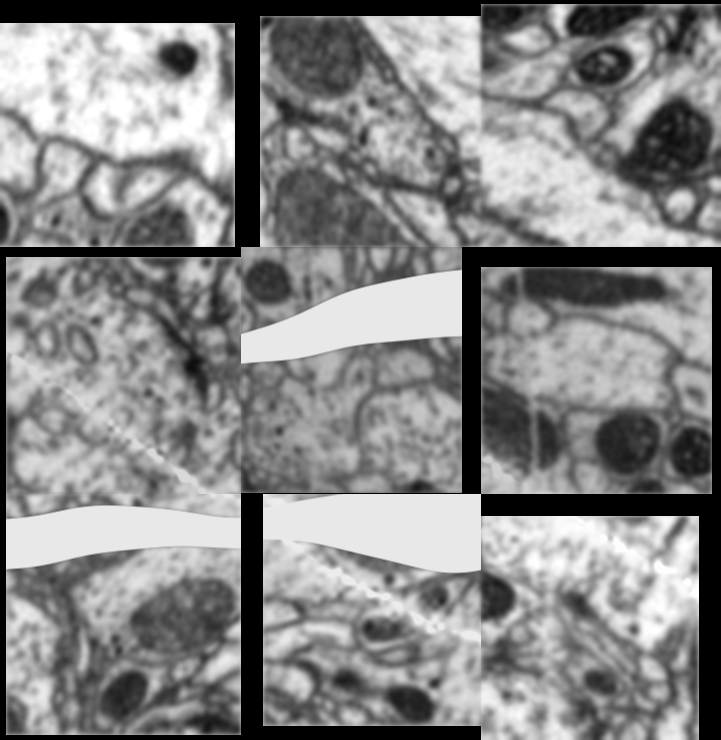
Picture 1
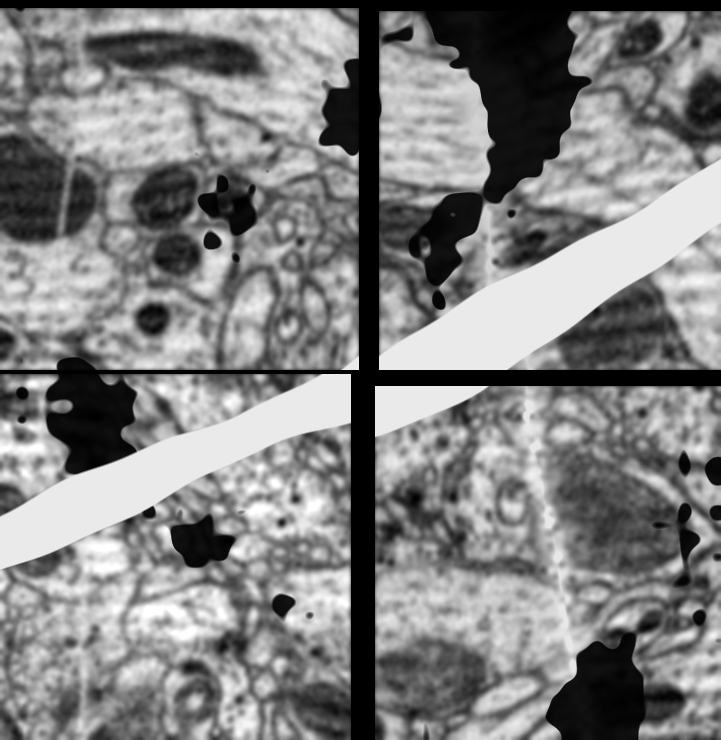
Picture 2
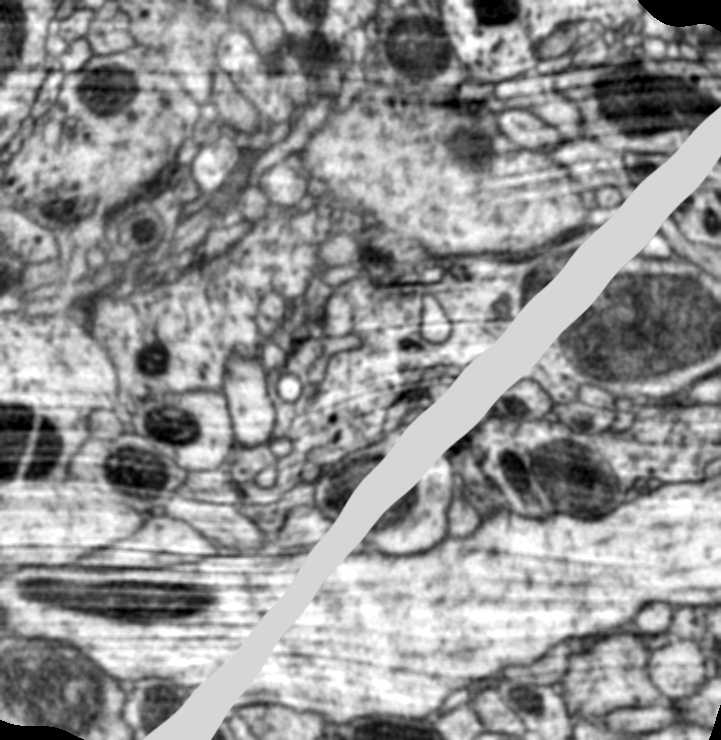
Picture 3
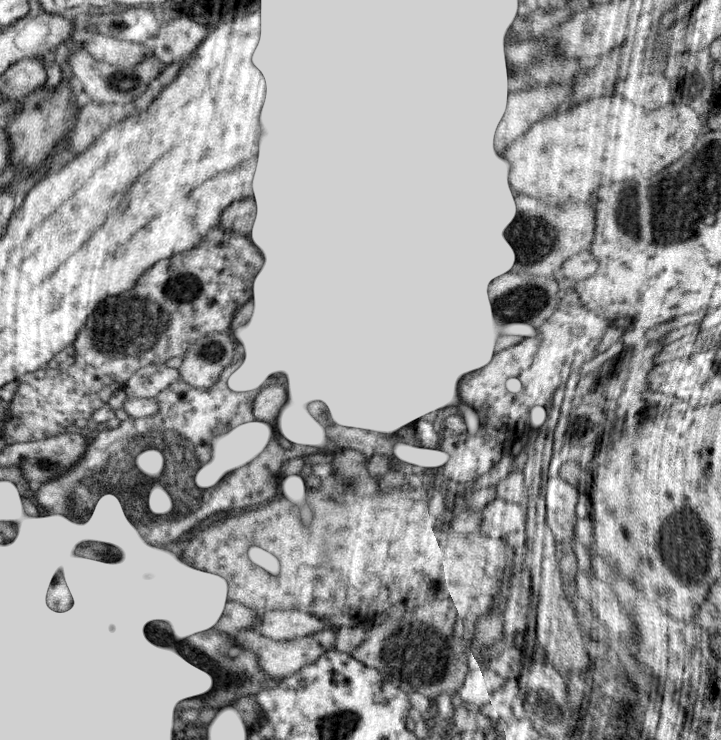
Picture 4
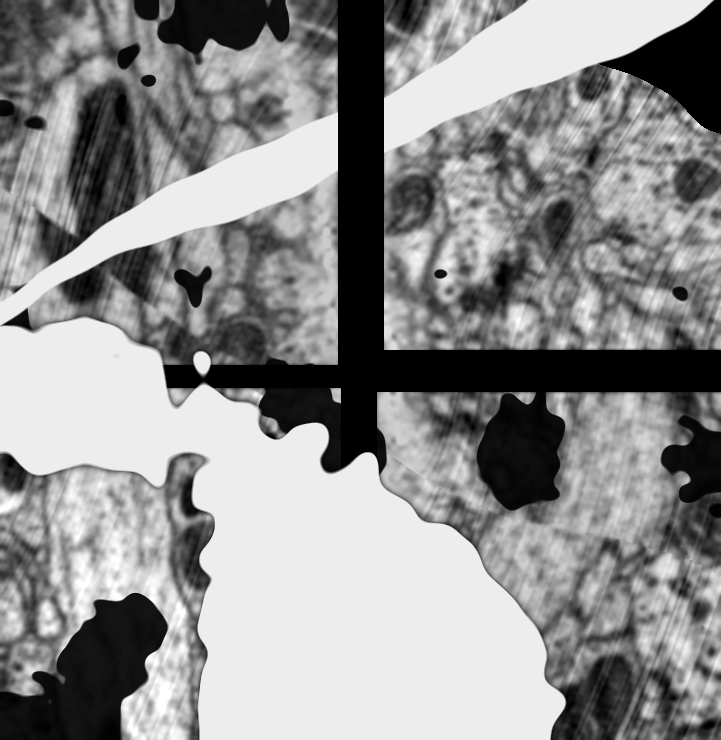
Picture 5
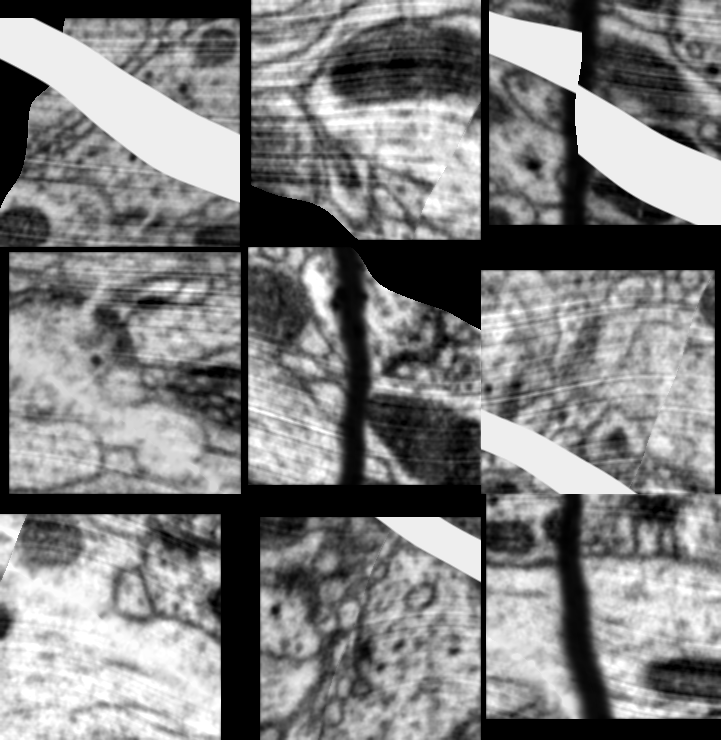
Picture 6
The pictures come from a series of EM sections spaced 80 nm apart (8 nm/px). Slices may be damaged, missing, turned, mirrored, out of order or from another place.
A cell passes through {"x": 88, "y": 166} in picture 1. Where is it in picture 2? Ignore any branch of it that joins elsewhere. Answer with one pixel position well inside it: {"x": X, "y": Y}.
{"x": 296, "y": 161}

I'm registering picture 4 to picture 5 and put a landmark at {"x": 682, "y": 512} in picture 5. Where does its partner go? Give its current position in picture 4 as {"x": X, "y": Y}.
{"x": 411, "y": 620}

